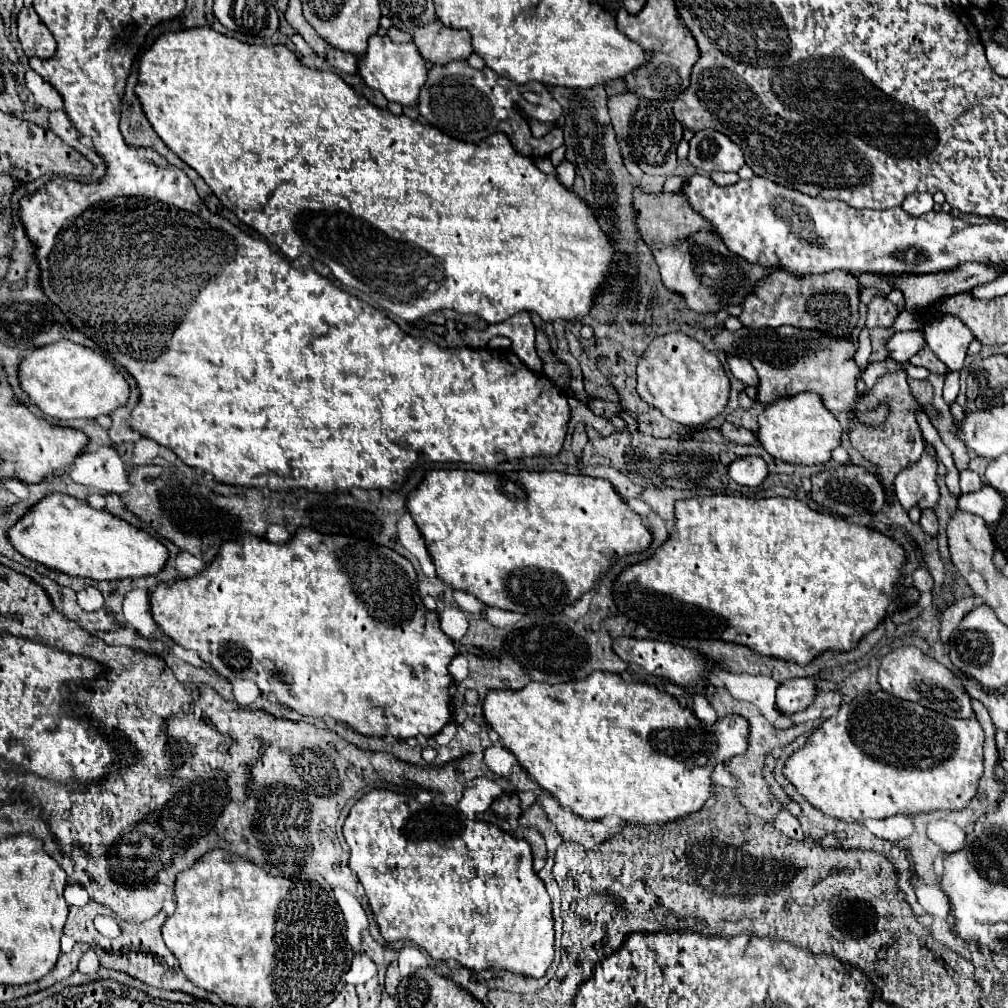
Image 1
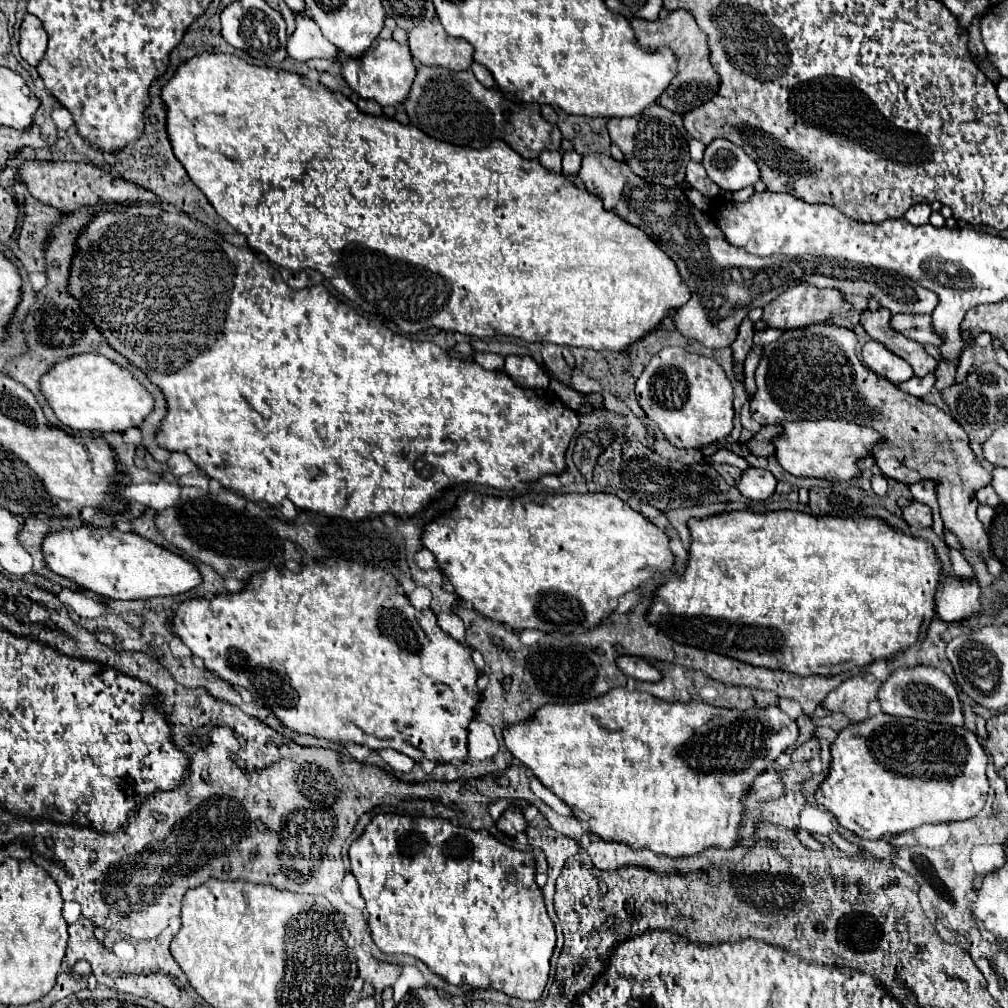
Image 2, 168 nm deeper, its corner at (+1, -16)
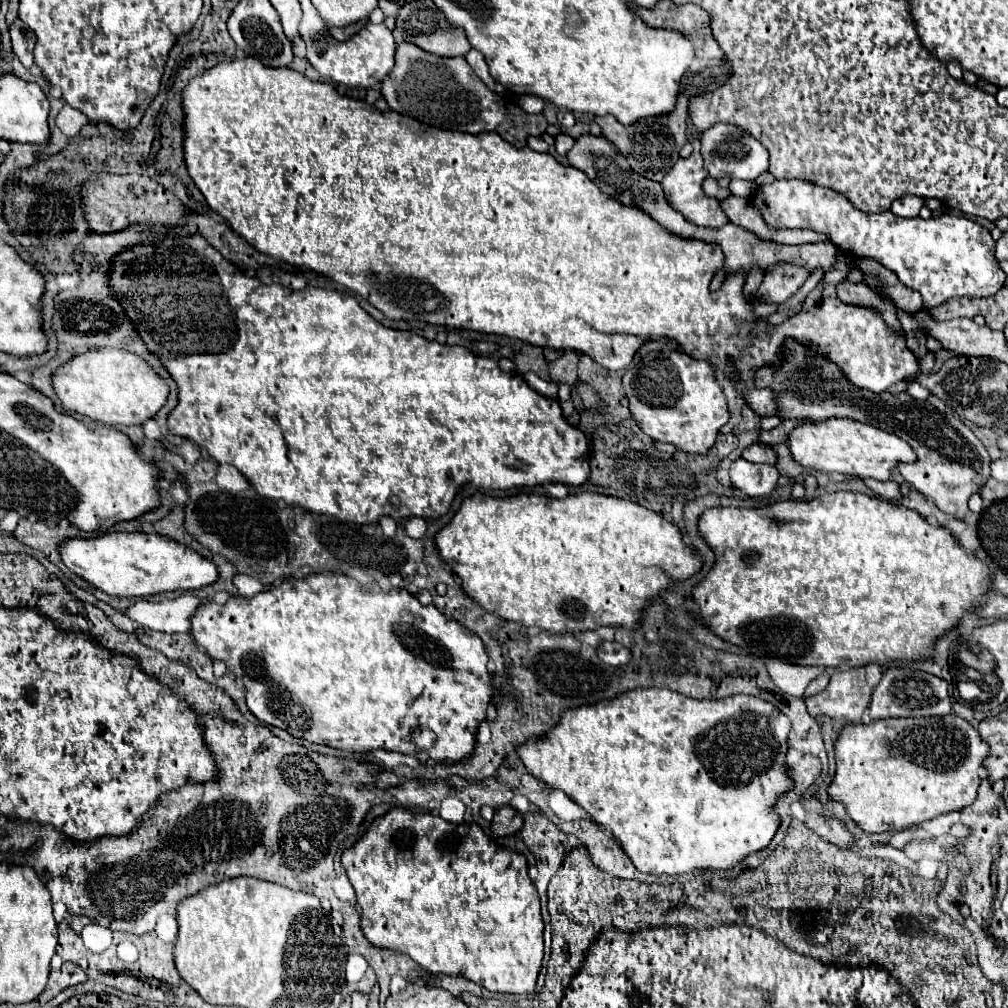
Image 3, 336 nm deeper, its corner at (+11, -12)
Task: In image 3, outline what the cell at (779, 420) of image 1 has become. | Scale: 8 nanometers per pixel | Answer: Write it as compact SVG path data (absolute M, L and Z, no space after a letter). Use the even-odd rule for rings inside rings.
M847 418L801 422L789 432L787 446L791 458L803 468L815 472L837 472L843 476L857 476L857 478L875 478L875 480L889 480L895 464L915 460L915 454L911 452L909 444L903 442L899 436Z

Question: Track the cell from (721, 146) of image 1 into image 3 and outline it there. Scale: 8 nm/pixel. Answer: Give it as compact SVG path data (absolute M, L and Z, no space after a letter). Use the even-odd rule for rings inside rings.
M715 124L701 136L701 156L703 166L709 174L709 178L739 178L739 180L755 180L761 172L767 170L767 150L747 132L741 128L735 128L731 124Z

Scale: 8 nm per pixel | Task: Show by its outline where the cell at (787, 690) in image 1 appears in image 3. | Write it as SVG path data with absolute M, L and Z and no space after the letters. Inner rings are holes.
M635 688L627 690L611 700L599 700L595 704L585 704L579 708L565 710L561 720L543 736L543 738L529 738L525 744L519 744L517 756L525 764L525 768L541 782L551 788L563 790L573 802L577 802L593 822L601 828L609 830L631 858L637 870L649 874L687 874L695 868L713 868L713 870L727 870L733 868L745 856L763 850L777 832L779 818L771 812L773 802L781 792L787 792L793 782L785 774L785 754L787 754L787 736L791 730L791 722L785 714L779 712L771 702L755 698L755 696L729 696L719 700L695 700L683 694L677 694L667 688Z

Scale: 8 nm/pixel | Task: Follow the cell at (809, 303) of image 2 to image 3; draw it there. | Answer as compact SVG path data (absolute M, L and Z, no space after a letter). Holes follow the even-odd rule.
M783 264L783 268L775 268L771 276L763 278L763 284L757 290L757 298L769 304L783 304L807 282L809 272L803 268L795 268L795 264Z

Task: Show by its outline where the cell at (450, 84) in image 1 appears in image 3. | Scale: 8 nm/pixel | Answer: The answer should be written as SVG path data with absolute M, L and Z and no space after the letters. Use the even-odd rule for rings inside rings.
M401 42L395 54L395 68L391 76L383 80L381 88L391 110L419 120L429 128L455 130L455 132L497 132L503 140L515 148L525 148L529 136L543 136L547 120L543 114L527 114L515 102L503 100L491 92L465 62L463 56L439 58L435 54L413 48L413 44Z

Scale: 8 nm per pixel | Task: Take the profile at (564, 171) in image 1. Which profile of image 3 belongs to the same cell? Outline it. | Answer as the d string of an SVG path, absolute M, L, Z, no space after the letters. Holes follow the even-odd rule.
M559 134L557 138L555 138L555 150L561 154L561 156L567 156L567 152L571 150L571 146L575 144L575 140L571 138L571 136L567 136L567 134Z

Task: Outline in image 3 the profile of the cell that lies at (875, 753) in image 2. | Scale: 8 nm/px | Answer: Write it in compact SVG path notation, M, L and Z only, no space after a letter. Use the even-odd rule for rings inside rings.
M955 714L941 718L887 718L873 720L871 724L847 724L835 740L837 772L827 790L833 802L845 806L847 816L863 832L905 830L909 826L927 822L935 816L963 810L975 802L979 788L979 766L989 754L989 746L981 740L979 732Z

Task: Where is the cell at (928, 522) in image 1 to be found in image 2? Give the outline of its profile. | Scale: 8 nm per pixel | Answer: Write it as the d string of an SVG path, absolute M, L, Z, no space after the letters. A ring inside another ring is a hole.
M911 500L905 508L901 508L901 512L903 512L903 518L907 520L907 524L919 524L923 528L933 524L931 508L927 504L917 502L917 500Z

